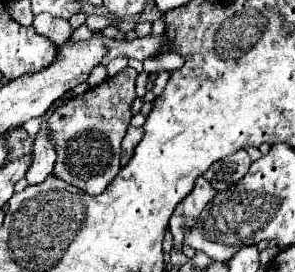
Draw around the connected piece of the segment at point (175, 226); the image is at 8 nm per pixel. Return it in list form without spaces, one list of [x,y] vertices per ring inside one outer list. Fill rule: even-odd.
[[[199,177],[193,191],[183,199],[183,203],[179,203],[179,207],[175,207],[171,221],[169,221],[169,231],[173,233],[173,243],[177,249],[181,249],[185,229],[191,229],[197,223],[201,211],[215,197],[215,193],[217,191],[211,187],[211,183]]]

